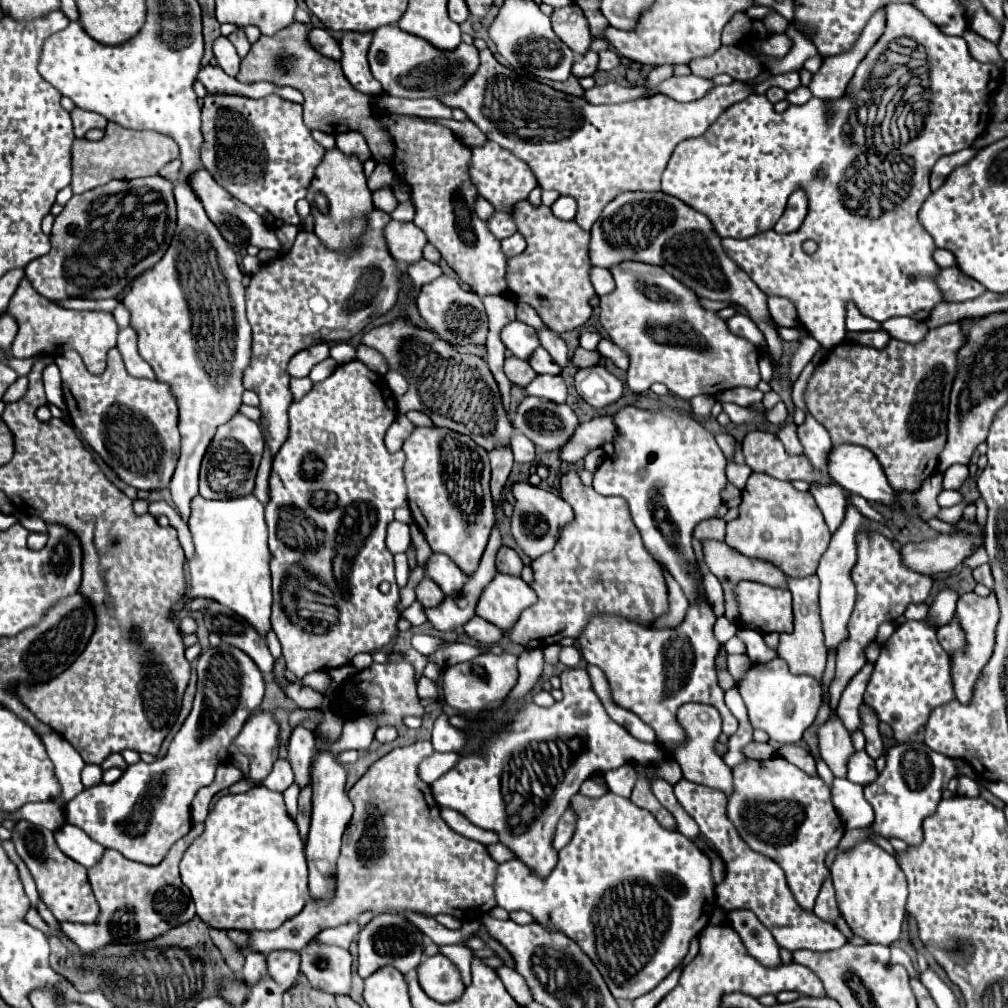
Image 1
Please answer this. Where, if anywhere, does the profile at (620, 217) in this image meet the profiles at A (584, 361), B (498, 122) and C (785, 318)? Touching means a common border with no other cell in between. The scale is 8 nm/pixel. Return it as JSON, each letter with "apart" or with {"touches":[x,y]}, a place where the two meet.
{"A":"apart","B":{"touches":[616,197]},"C":{"touches":[770,311]}}

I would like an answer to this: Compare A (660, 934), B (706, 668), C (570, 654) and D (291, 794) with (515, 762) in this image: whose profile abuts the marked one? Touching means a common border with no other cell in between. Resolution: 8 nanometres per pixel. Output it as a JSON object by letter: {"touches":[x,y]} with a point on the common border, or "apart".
{"A":{"touches":[534,870]},"B":{"touches":[661,749]},"C":{"touches":[570,667]},"D":"apart"}

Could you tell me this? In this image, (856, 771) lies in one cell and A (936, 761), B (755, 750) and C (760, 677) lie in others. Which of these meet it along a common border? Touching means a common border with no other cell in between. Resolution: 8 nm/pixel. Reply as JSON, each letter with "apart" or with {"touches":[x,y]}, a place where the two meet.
{"A":{"touches":[874,782]},"B":"apart","C":"apart"}

